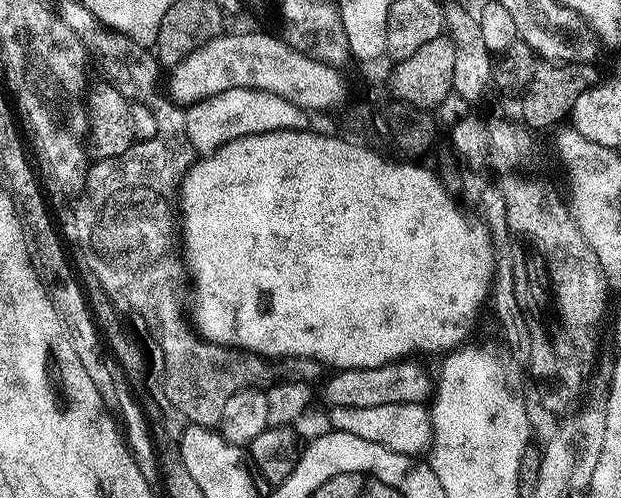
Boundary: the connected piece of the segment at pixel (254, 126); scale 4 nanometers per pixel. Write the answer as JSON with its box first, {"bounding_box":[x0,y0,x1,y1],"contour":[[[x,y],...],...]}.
{"bounding_box":[185,88,308,152],"contour":[[[233,88],[233,93],[229,90],[214,94],[209,98],[209,105],[201,101],[201,109],[189,106],[193,113],[185,113],[185,137],[197,146],[205,149],[203,151],[213,152],[223,143],[225,135],[221,130],[225,125],[237,123],[249,123],[248,128],[252,132],[265,132],[267,130],[279,129],[305,129],[308,128],[308,112],[299,108],[293,103],[287,102],[282,96],[275,95],[274,92],[259,91],[250,89],[247,93],[239,93],[239,88]]]}

